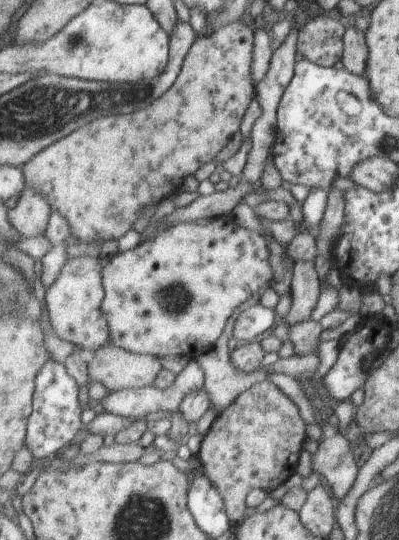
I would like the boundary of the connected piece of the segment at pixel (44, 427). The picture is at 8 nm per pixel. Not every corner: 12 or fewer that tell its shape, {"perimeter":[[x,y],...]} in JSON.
{"perimeter":[[66,363],[37,374],[26,447],[36,466],[85,427]]}

